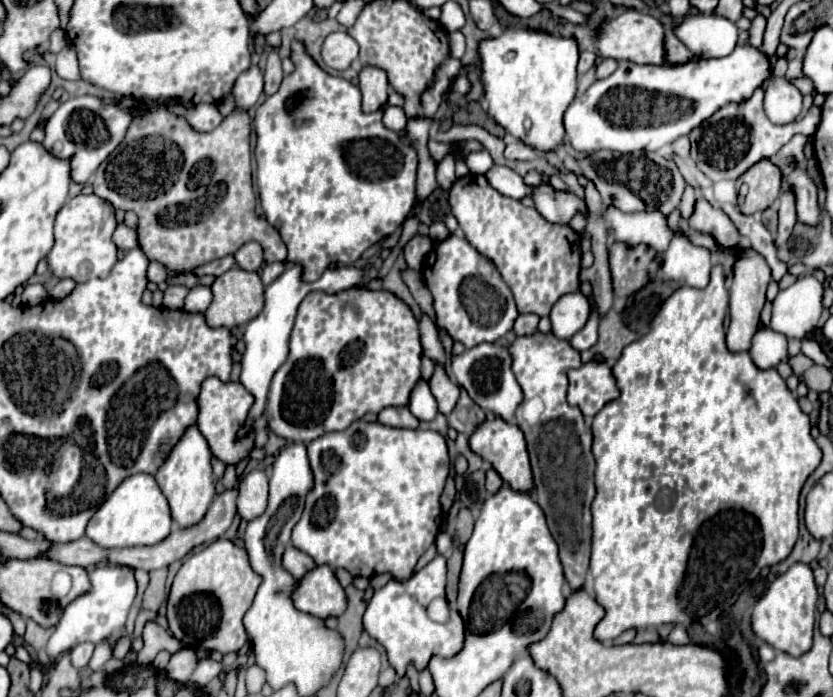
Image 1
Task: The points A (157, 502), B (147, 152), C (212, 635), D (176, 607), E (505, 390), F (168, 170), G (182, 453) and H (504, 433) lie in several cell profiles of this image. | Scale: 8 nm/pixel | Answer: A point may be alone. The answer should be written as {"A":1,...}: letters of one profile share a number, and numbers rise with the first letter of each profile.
{"A":1,"B":2,"C":3,"D":3,"E":4,"F":2,"G":5,"H":6}

